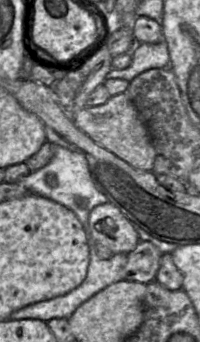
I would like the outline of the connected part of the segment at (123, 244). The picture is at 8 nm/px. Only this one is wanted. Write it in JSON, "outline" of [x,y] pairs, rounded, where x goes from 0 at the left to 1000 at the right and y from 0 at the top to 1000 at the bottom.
{"outline":[[[560,594],[470,605],[445,632],[445,667],[475,711],[540,722],[565,746],[640,743],[700,708],[670,658]]]}

